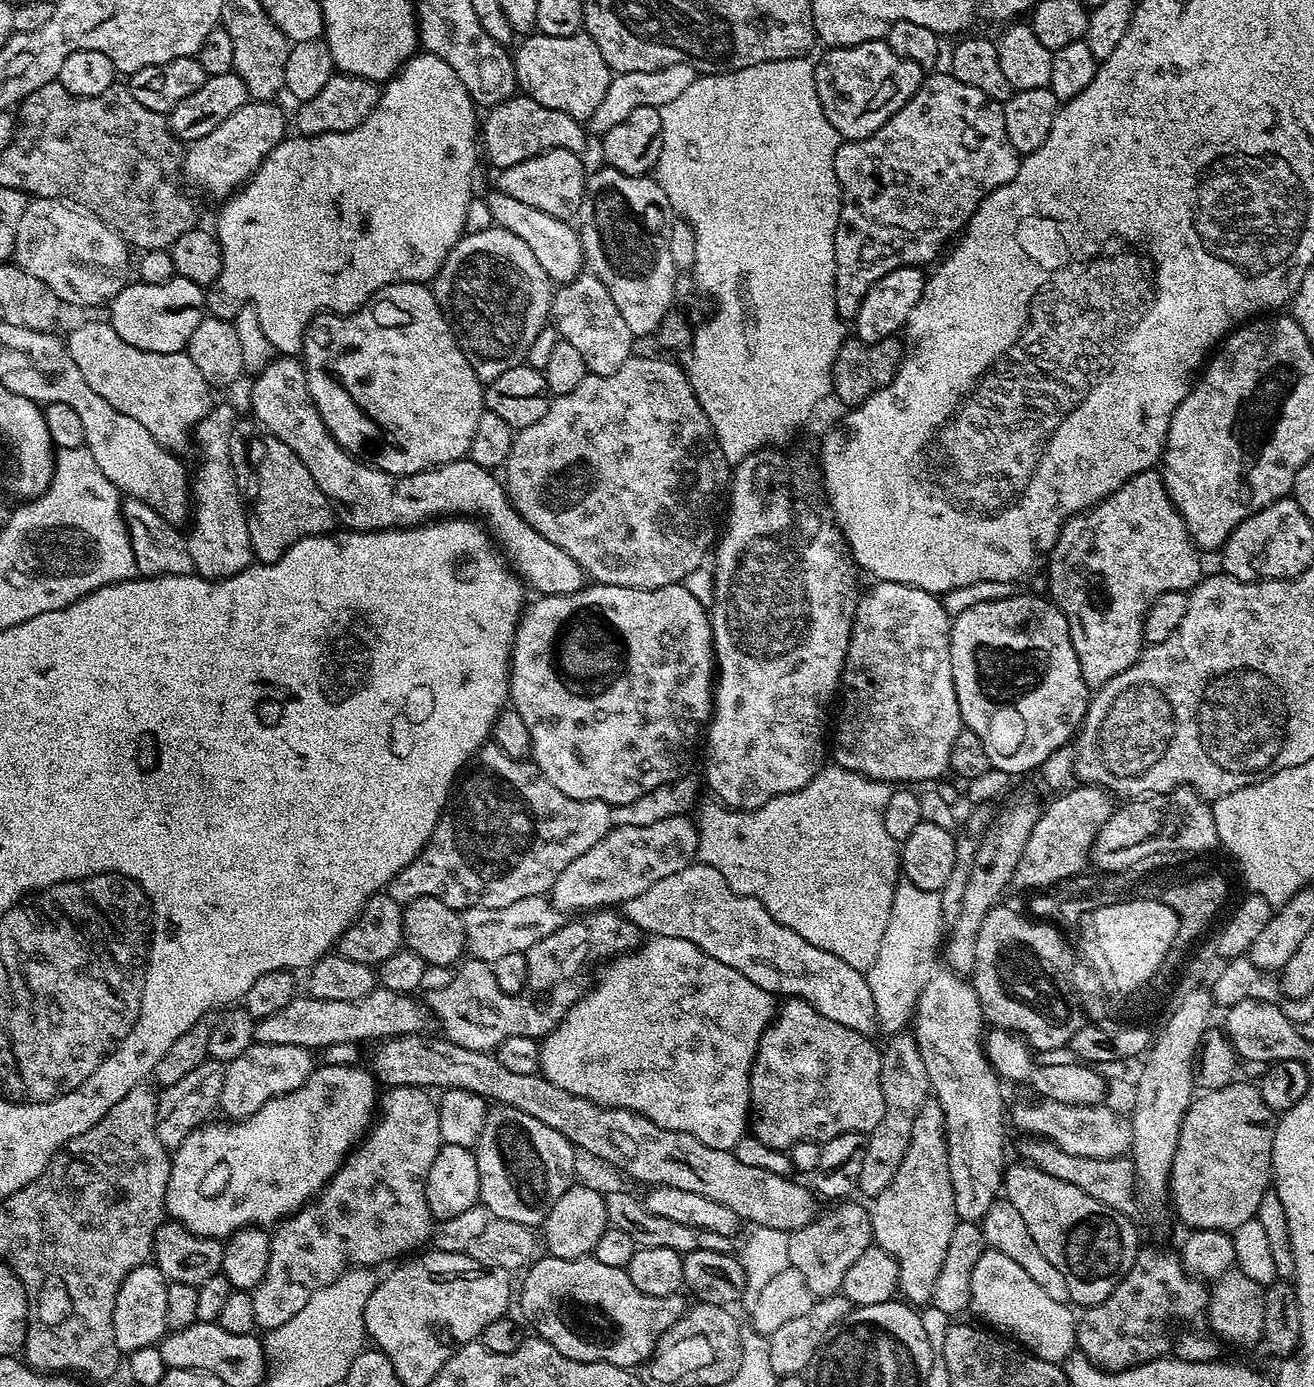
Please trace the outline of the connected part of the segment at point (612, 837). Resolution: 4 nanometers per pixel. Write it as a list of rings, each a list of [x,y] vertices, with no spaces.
[[[687,815],[674,818],[662,818],[662,822],[653,822],[650,826],[614,826],[586,854],[574,858],[562,874],[554,882],[550,893],[553,906],[563,914],[580,914],[585,910],[600,910],[605,906],[620,906],[625,900],[638,898],[645,890],[650,890],[654,882],[662,882],[670,874],[678,870],[686,870],[686,866],[697,859],[696,847],[700,833]]]

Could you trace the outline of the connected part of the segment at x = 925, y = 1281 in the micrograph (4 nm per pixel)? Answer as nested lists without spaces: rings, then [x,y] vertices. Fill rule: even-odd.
[[[929,1098],[914,1117],[914,1134],[910,1138],[910,1146],[906,1146],[906,1158],[902,1158],[902,1166],[898,1166],[898,1174],[894,1174],[890,1186],[886,1186],[886,1190],[882,1190],[882,1194],[871,1201],[870,1215],[875,1247],[886,1250],[886,1254],[890,1254],[898,1262],[899,1295],[913,1306],[931,1305],[934,1282],[938,1282],[942,1262],[946,1259],[950,1234],[958,1223],[954,1210],[954,1186],[950,1182],[948,1165],[946,1118],[942,1106],[935,1098]]]

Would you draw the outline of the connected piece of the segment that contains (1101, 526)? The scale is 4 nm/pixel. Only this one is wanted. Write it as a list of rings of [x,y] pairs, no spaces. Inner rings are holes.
[[[1159,471],[1139,472],[1130,478],[1114,494],[1099,504],[1092,505],[1060,527],[1056,545],[1047,553],[1048,592],[1053,604],[1060,609],[1070,626],[1070,638],[1074,642],[1074,654],[1078,654],[1078,666],[1089,689],[1101,688],[1122,670],[1134,666],[1144,642],[1144,619],[1150,606],[1167,592],[1188,592],[1202,579],[1200,556],[1192,535],[1186,530],[1186,522],[1179,510],[1172,505],[1170,494]]]

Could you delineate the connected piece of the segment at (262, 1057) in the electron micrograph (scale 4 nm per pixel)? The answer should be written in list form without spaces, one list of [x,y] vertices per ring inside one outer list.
[[[253,1043],[237,1060],[227,1061],[222,1082],[219,1111],[225,1112],[229,1121],[244,1120],[253,1116],[274,1096],[285,1096],[298,1090],[314,1071],[313,1049],[302,1046],[278,1046],[277,1044]]]

